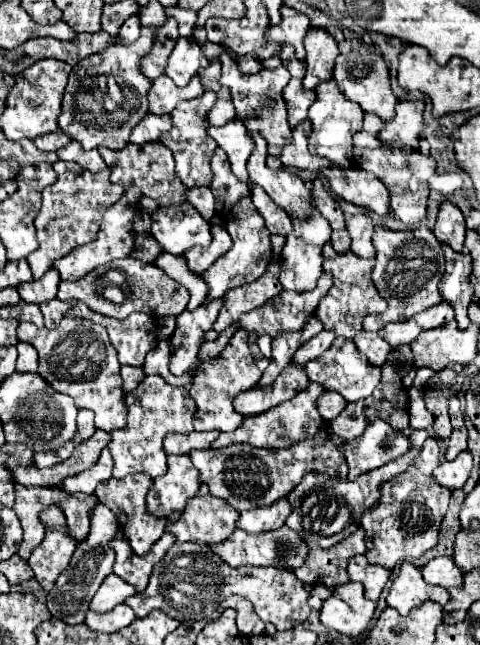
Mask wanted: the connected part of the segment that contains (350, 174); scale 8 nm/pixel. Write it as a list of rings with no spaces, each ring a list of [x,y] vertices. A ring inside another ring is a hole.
[[[331,166],[329,170],[323,170],[323,178],[337,198],[367,208],[381,218],[391,214],[389,192],[383,182],[379,182],[379,178],[375,178],[373,174],[367,174],[359,168],[339,170],[337,166]]]

